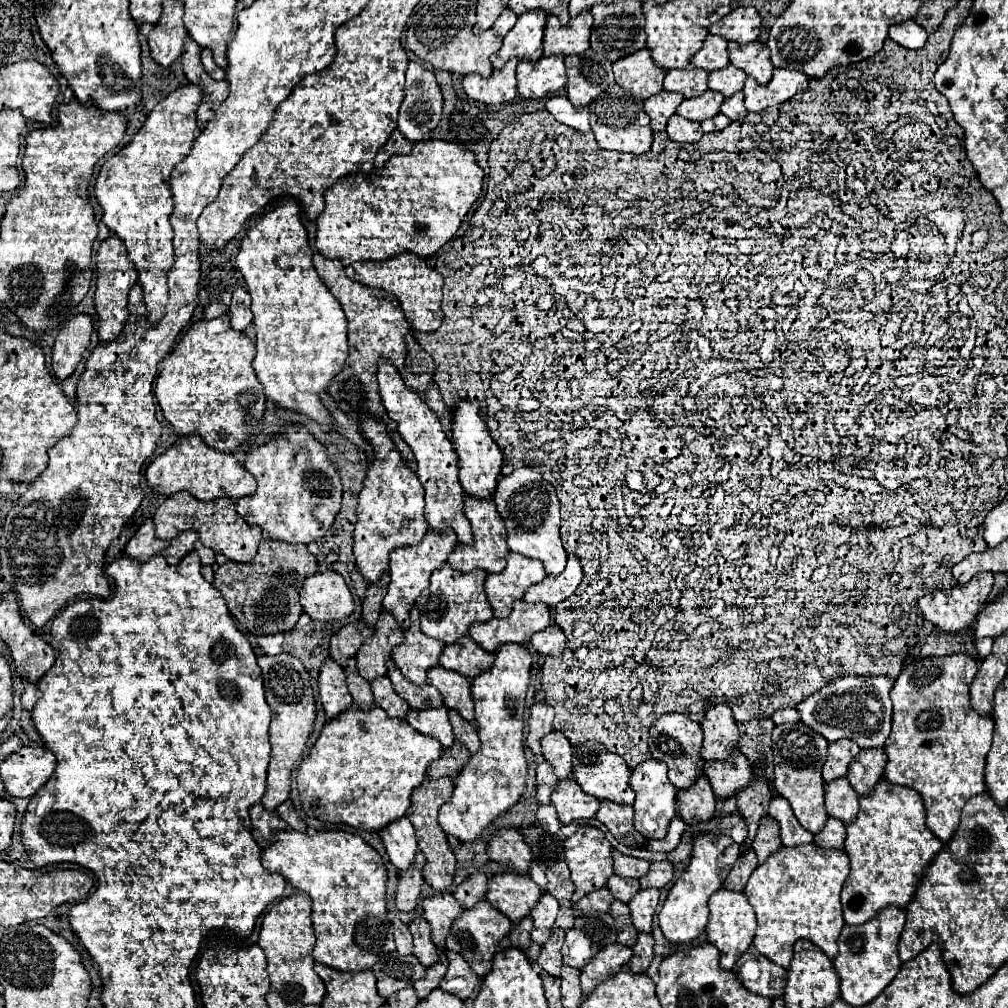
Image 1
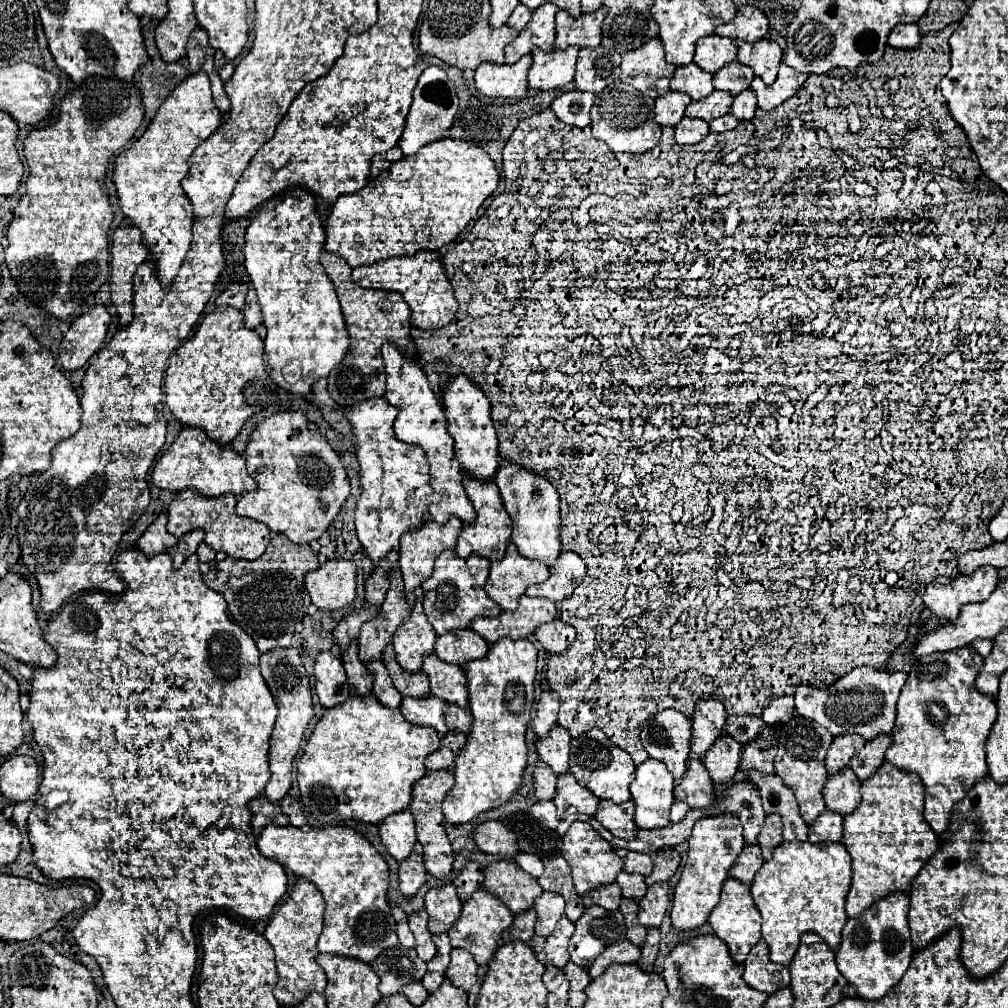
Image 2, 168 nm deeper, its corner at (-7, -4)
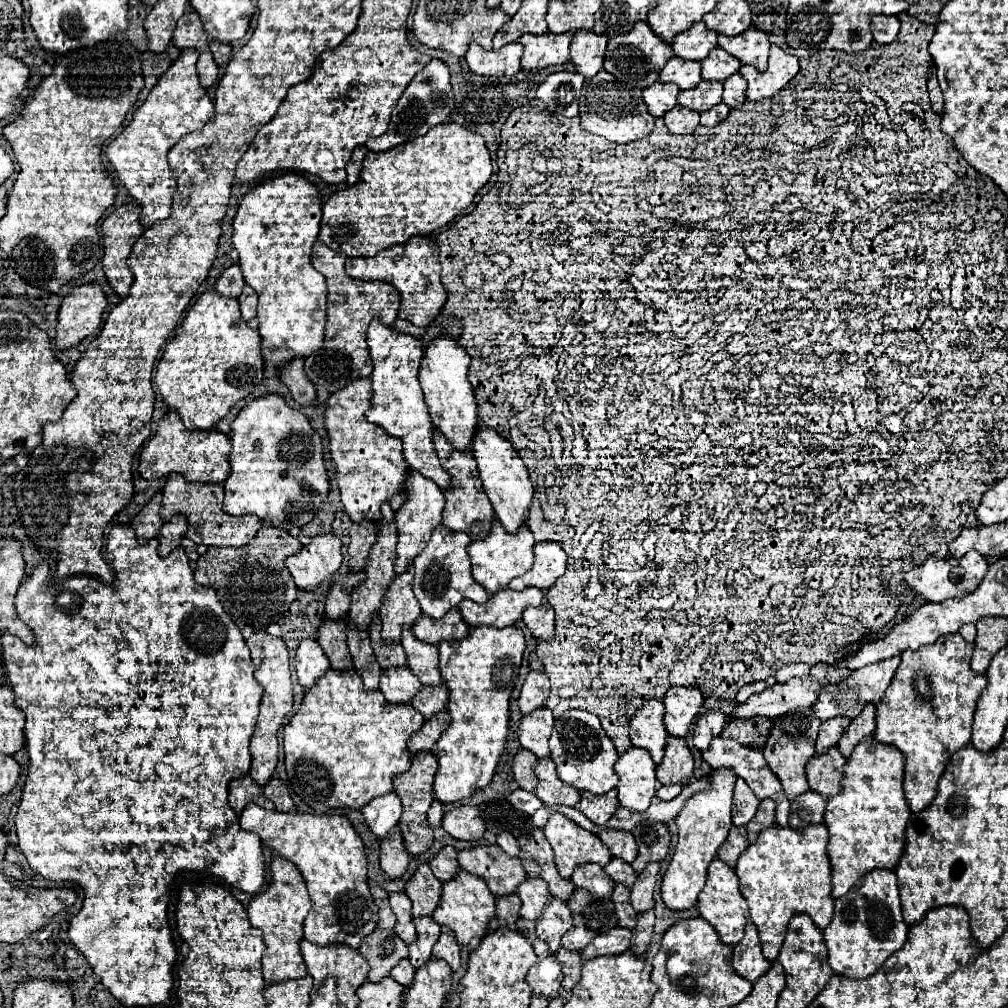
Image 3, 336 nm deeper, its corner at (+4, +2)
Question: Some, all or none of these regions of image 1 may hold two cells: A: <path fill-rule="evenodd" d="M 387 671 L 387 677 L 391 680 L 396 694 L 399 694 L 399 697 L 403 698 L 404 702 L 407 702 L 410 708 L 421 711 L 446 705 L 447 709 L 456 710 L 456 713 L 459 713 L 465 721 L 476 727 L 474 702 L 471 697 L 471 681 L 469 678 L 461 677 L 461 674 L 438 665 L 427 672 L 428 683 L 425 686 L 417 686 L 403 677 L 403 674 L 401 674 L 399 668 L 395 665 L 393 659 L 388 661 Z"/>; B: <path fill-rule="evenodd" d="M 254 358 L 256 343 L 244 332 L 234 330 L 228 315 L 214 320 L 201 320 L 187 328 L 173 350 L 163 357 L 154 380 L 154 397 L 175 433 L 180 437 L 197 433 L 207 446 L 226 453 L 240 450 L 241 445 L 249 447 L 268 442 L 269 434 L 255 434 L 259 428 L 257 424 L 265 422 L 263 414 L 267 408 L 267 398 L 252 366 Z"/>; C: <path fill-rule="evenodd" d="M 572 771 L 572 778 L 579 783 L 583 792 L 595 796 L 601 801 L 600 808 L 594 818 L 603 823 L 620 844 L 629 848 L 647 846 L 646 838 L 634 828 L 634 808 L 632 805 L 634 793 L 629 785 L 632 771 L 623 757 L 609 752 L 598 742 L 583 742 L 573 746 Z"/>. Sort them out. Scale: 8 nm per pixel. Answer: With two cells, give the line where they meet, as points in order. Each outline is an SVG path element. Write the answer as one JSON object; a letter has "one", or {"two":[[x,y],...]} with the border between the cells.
{"A":{"two":[[427,683],[430,683],[442,695],[444,704]]},"B":"one","C":{"two":[[601,801],[609,799],[615,803],[631,805]]}}

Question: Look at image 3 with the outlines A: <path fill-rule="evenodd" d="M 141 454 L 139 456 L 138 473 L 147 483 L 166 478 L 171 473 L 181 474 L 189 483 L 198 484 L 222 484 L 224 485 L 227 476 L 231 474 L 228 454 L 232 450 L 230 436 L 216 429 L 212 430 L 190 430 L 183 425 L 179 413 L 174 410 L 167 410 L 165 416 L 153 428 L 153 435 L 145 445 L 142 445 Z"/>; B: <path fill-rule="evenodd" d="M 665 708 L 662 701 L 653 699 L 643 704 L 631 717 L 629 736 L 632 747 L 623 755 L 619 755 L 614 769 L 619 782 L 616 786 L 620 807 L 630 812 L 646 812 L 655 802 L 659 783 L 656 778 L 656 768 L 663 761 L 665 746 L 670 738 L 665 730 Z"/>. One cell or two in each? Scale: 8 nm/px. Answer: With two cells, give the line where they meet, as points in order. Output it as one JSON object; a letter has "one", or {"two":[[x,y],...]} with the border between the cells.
{"A":"one","B":{"two":[[632,747],[642,747],[648,752],[656,765]]}}

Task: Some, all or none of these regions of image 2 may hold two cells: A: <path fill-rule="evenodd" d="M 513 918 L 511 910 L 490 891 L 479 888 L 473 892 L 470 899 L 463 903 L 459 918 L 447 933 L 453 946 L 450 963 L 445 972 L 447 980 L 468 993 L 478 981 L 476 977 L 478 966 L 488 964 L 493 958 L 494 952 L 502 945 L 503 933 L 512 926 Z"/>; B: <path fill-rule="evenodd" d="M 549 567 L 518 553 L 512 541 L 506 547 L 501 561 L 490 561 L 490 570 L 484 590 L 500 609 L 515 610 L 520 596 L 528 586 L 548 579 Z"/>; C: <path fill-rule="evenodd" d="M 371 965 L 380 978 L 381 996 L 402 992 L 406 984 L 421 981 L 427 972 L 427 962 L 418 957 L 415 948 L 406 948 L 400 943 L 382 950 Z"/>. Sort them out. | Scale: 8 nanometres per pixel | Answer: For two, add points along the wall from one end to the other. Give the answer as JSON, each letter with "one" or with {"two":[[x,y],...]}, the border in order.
{"A":{"two":[[453,948],[463,947],[479,964]]},"B":"one","C":"one"}

